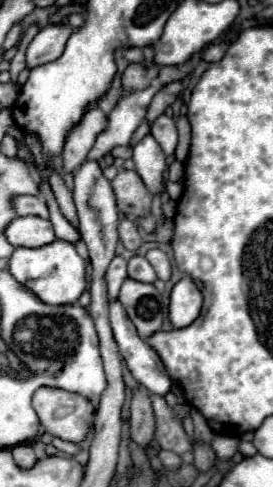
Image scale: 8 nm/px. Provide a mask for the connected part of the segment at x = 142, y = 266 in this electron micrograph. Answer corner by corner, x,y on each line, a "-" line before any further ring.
139,254
129,260
127,274
129,274
129,278
133,278
137,282
155,282
157,280
153,266
147,262
145,256
139,256

